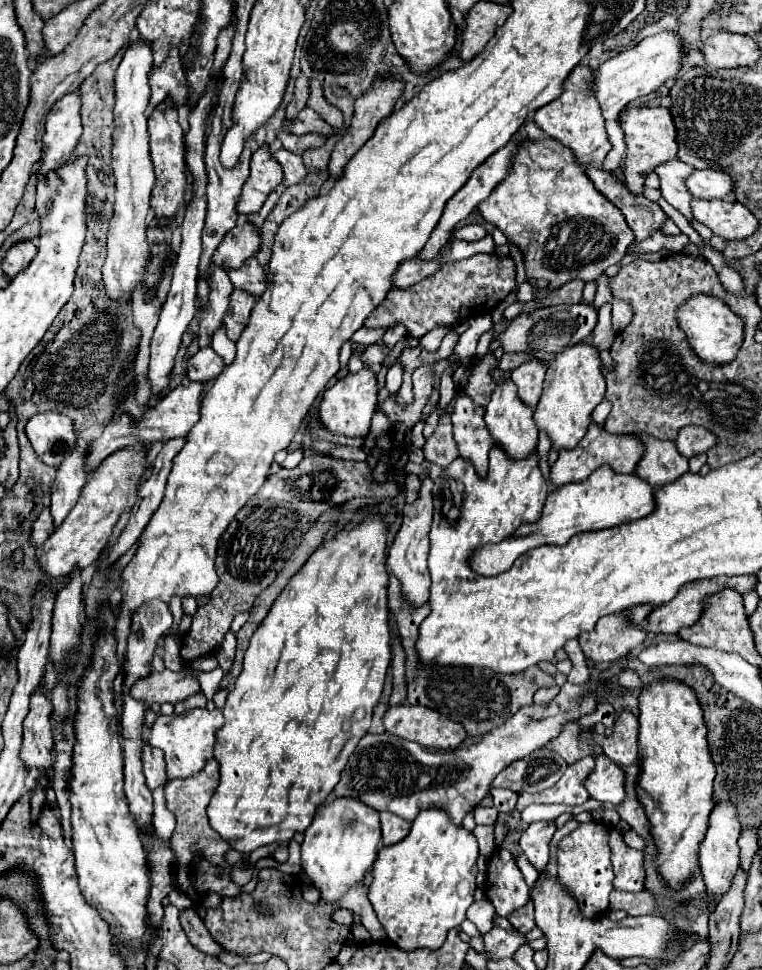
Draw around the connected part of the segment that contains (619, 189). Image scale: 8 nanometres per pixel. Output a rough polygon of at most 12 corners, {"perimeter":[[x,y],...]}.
{"perimeter":[[587,166],[595,188],[623,212],[641,242],[667,220],[657,202]]}

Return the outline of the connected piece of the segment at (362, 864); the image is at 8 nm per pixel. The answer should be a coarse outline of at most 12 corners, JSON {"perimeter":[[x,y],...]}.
{"perimeter":[[325,804],[305,830],[303,870],[337,902],[373,866],[379,812]]}

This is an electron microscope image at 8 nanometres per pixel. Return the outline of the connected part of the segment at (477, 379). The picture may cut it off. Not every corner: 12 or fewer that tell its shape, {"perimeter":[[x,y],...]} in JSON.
{"perimeter":[[489,352],[481,358],[461,388],[479,406],[487,406],[495,380],[491,370],[497,368]]}

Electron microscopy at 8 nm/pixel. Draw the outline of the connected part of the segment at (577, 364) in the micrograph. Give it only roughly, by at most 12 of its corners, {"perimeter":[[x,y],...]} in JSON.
{"perimeter":[[595,346],[549,362],[535,422],[573,448],[603,398]]}

